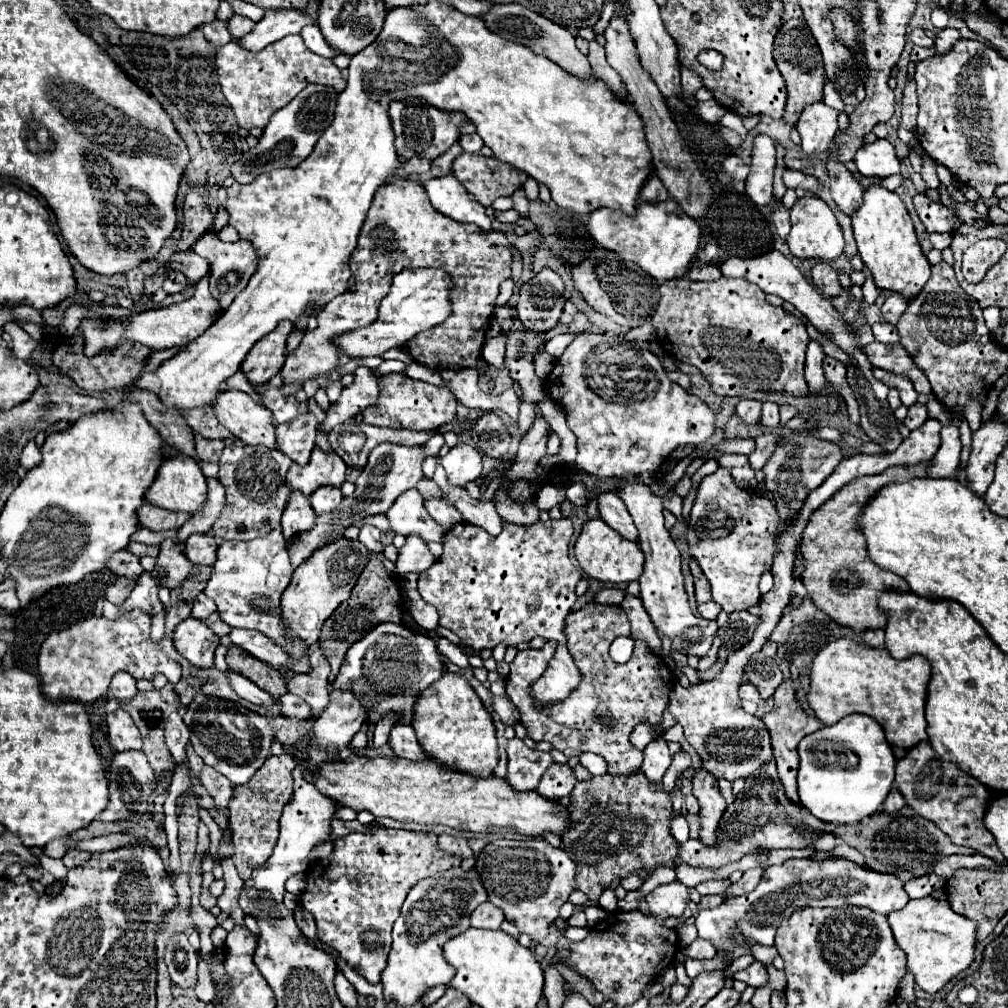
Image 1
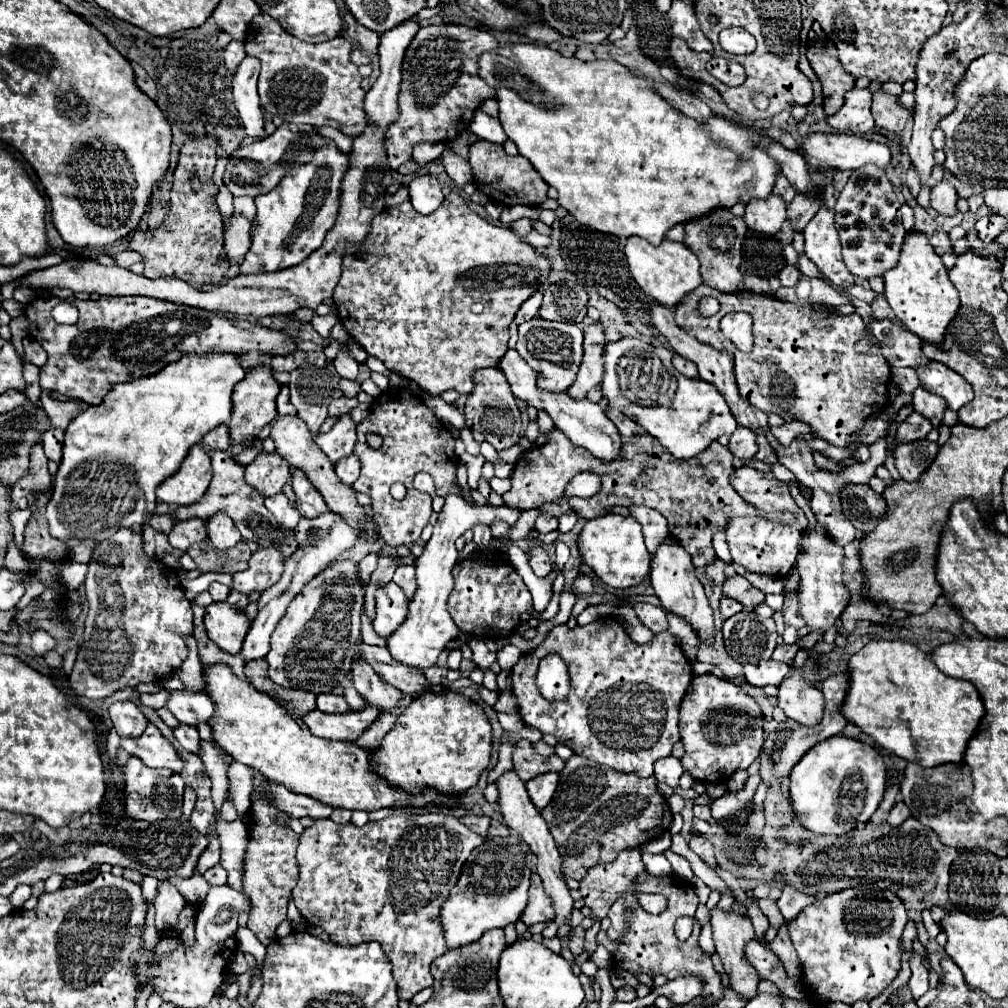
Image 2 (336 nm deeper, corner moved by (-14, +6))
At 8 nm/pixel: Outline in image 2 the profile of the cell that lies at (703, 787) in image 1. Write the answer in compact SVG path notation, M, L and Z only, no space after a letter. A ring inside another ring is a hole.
M734 905L730 913L726 911L720 911L718 907L712 909L712 929L714 929L714 945L716 945L716 953L720 955L720 961L730 977L730 987L740 995L744 997L746 1001L754 999L758 993L756 993L756 987L760 983L760 977L756 973L756 969L752 967L752 963L748 963L746 955L744 955L744 945L748 941L754 939L754 927L752 927L752 921L748 917L742 917L738 913L738 907Z

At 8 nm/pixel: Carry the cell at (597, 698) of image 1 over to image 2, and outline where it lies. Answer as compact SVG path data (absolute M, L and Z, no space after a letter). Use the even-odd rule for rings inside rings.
M604 617L584 627L580 625L574 629L568 629L566 625L554 627L534 651L520 657L520 661L512 669L512 681L514 681L512 693L518 697L518 713L522 715L526 725L536 727L542 733L552 733L560 743L568 745L576 755L584 755L616 771L650 777L654 761L668 757L674 743L680 739L678 707L682 697L686 695L688 683L692 681L692 667L690 661L684 657L680 645L668 631L654 635L652 643L638 645L628 637L628 633L622 629L622 625L616 619ZM552 653L558 653L568 667L568 675L572 681L572 691L570 691L572 697L550 701L550 705L546 707L546 699L536 687L536 673L540 661Z

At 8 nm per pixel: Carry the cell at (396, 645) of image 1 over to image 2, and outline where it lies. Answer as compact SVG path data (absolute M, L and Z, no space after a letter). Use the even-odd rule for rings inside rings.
M386 583L376 589L376 617L374 617L374 631L380 637L392 635L400 623L406 619L408 611L408 599L404 599L404 593L396 583Z

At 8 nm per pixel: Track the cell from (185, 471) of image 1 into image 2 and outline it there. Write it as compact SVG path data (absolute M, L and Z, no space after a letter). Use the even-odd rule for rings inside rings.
M194 445L190 447L180 469L158 485L156 497L168 505L190 505L202 499L210 479L210 457L200 445Z

